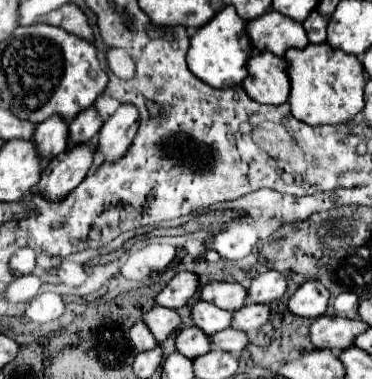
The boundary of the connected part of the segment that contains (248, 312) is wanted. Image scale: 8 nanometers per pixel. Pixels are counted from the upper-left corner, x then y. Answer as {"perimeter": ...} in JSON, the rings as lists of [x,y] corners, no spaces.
{"perimeter":[[[244,305],[242,309],[234,311],[232,327],[238,331],[256,331],[260,329],[270,317],[270,309],[266,305]]]}

